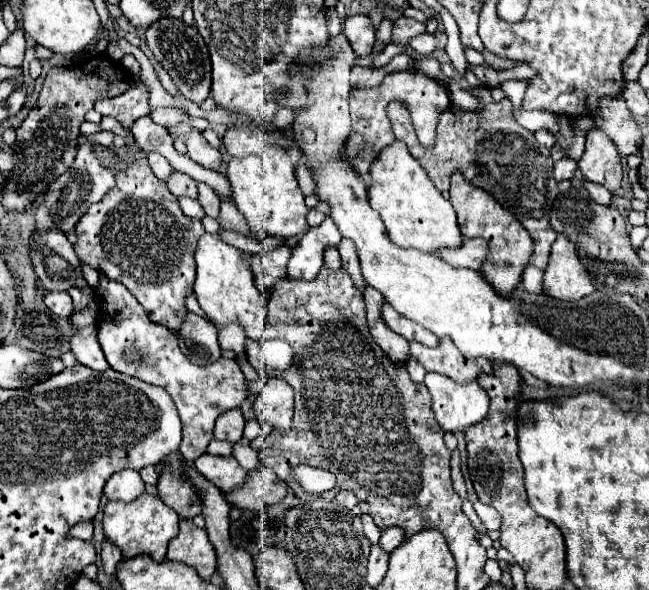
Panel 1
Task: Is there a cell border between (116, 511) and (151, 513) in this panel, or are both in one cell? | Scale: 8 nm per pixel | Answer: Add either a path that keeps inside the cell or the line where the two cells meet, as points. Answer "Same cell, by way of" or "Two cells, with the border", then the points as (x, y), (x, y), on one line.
Same cell, by way of (134, 516)

